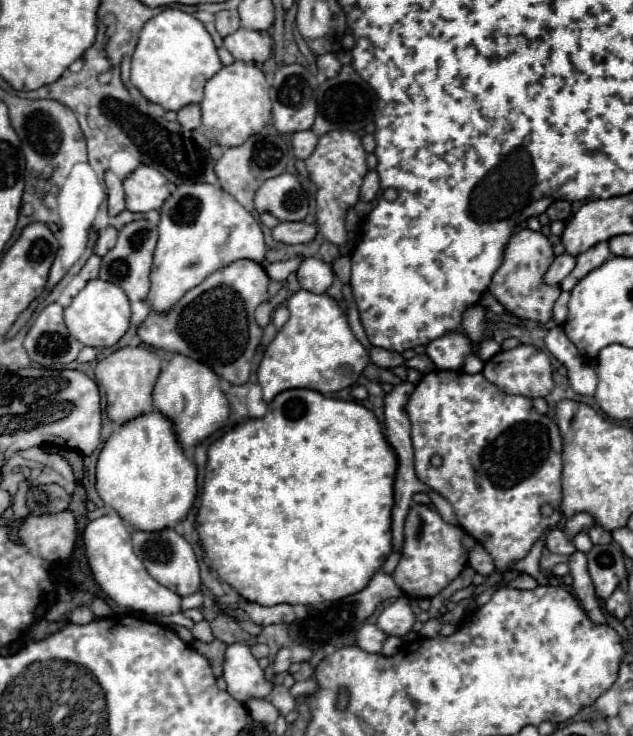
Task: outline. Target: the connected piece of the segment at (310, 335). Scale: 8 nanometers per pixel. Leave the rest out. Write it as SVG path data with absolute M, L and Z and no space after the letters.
M299 290L287 300L287 308L291 316L265 348L257 370L263 400L269 404L279 392L289 388L309 388L321 394L333 394L353 386L363 368L369 364L369 354L351 332L347 316L337 302L327 294Z

